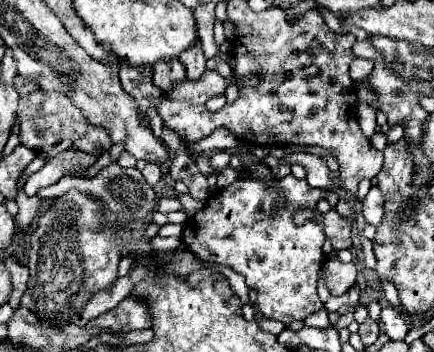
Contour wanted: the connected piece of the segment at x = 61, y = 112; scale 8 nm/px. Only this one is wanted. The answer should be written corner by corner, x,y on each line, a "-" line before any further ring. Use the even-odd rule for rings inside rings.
38,89
29,95
20,96
17,114
22,143
34,151
46,151
48,157
56,157
58,153
74,147
74,143
88,133
82,113
70,103
66,95
60,93
44,93

